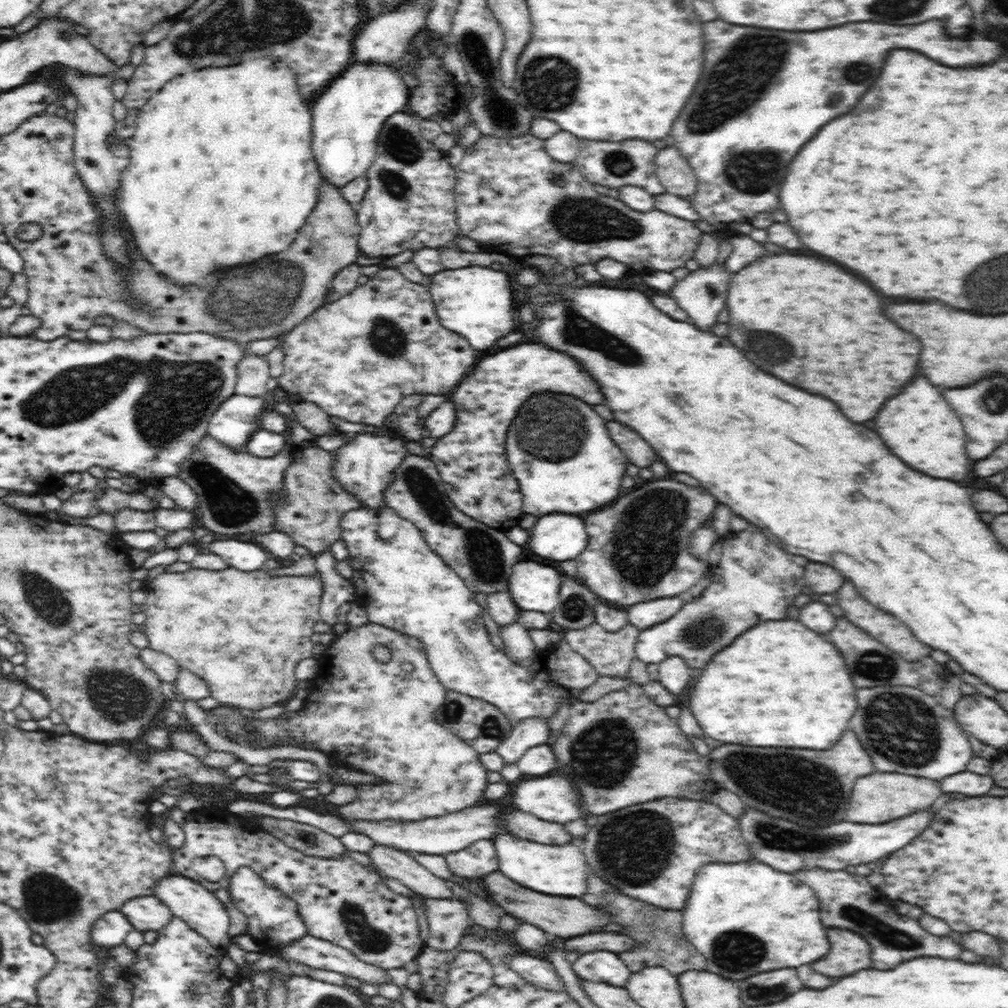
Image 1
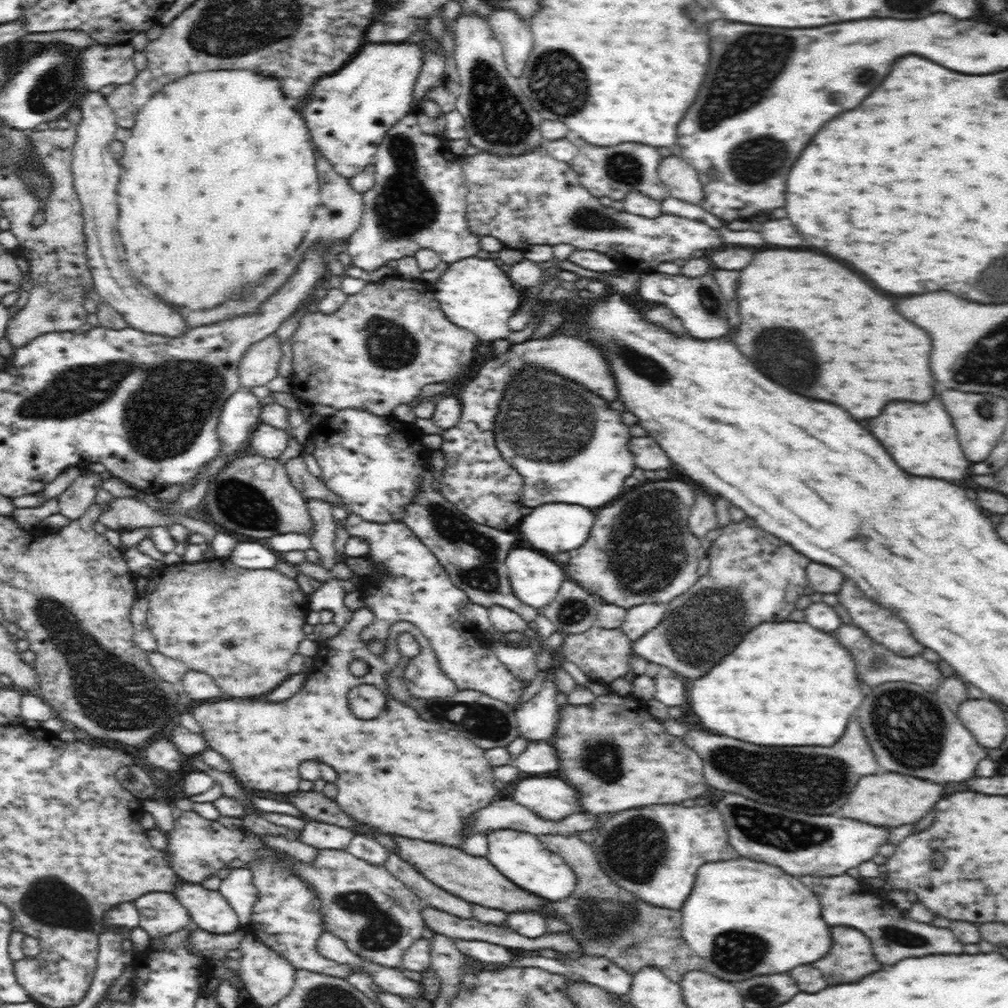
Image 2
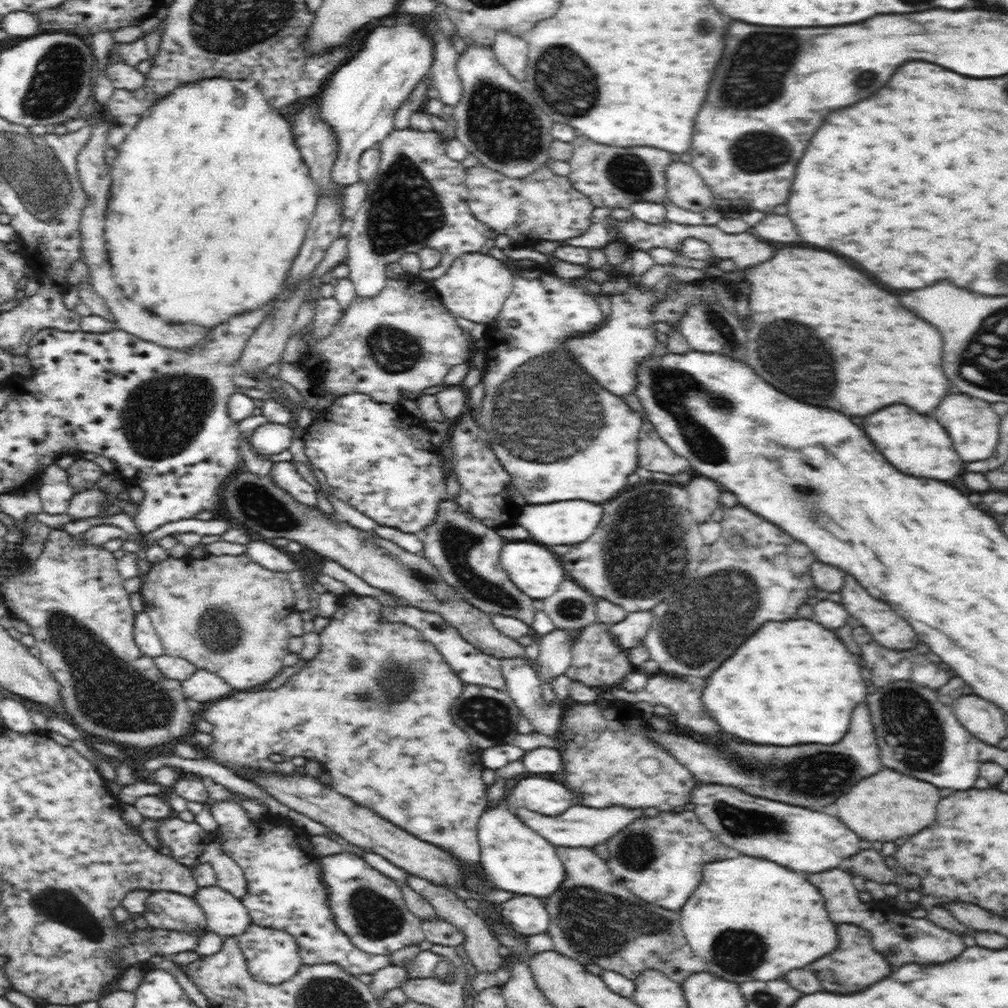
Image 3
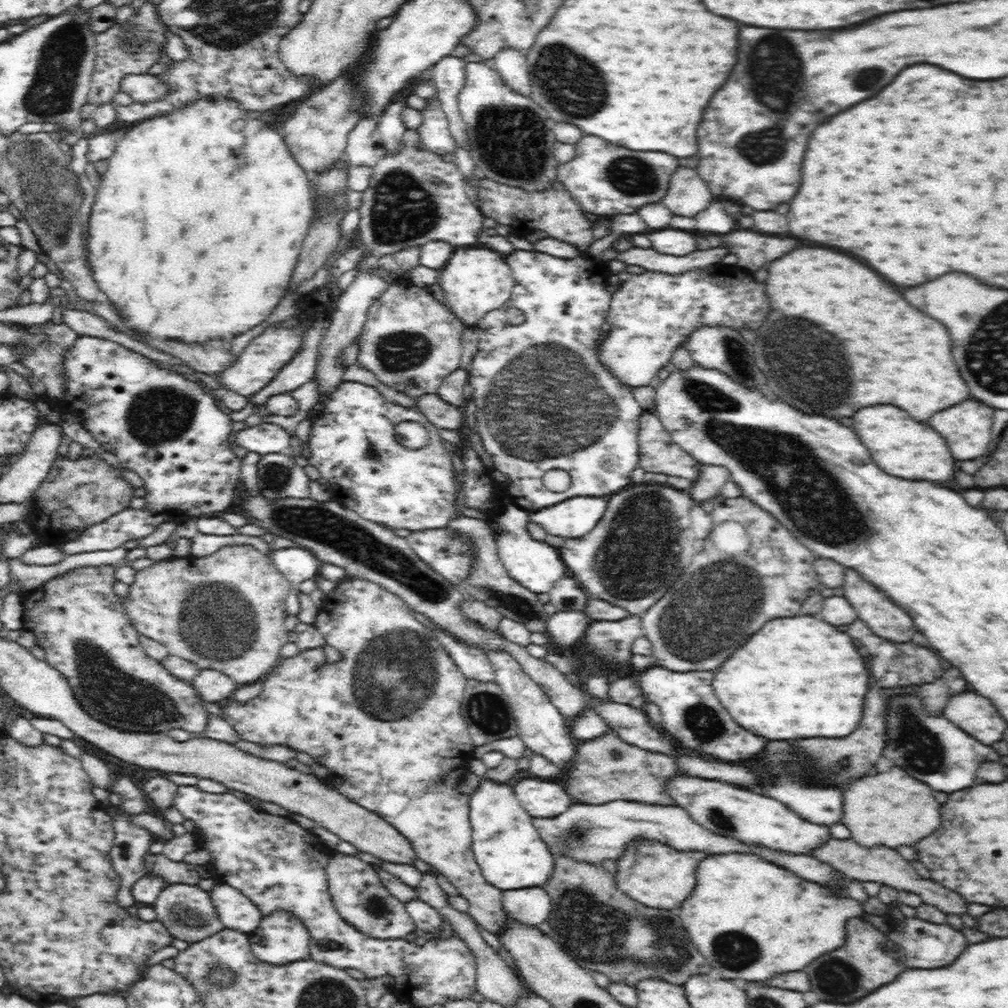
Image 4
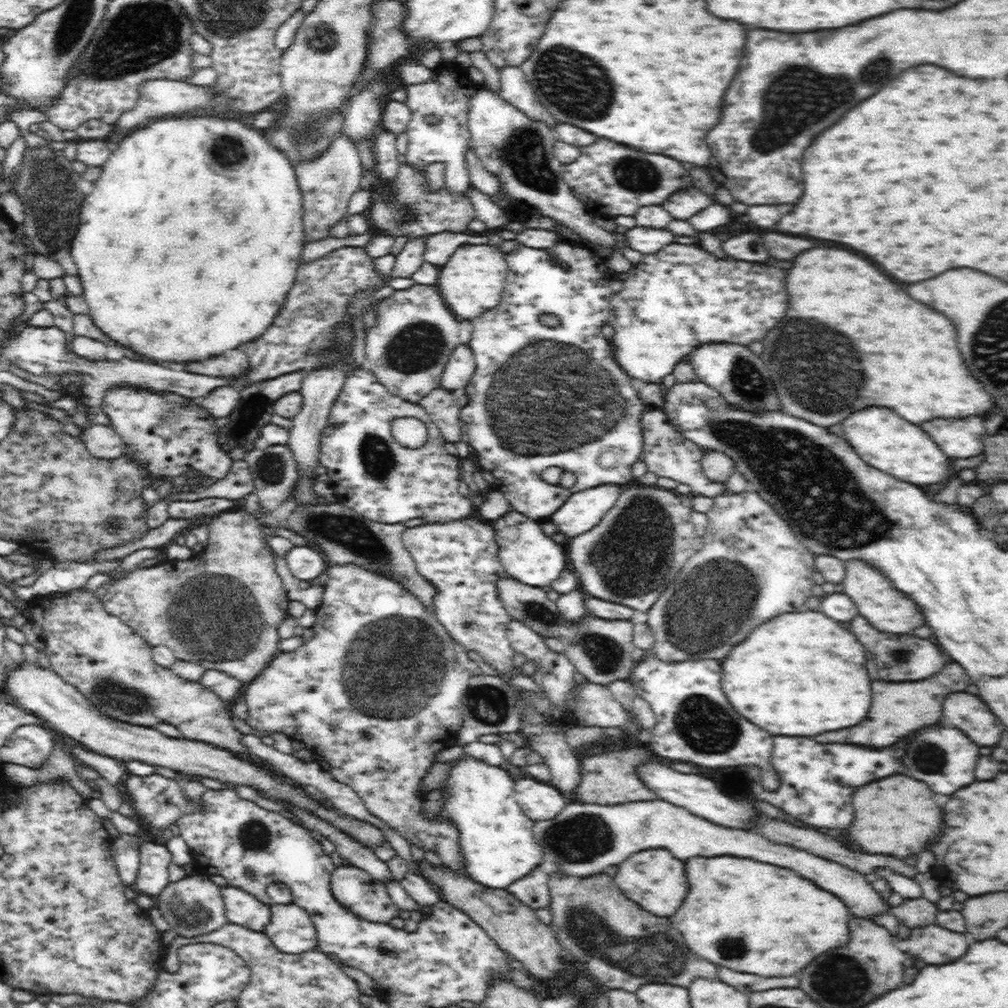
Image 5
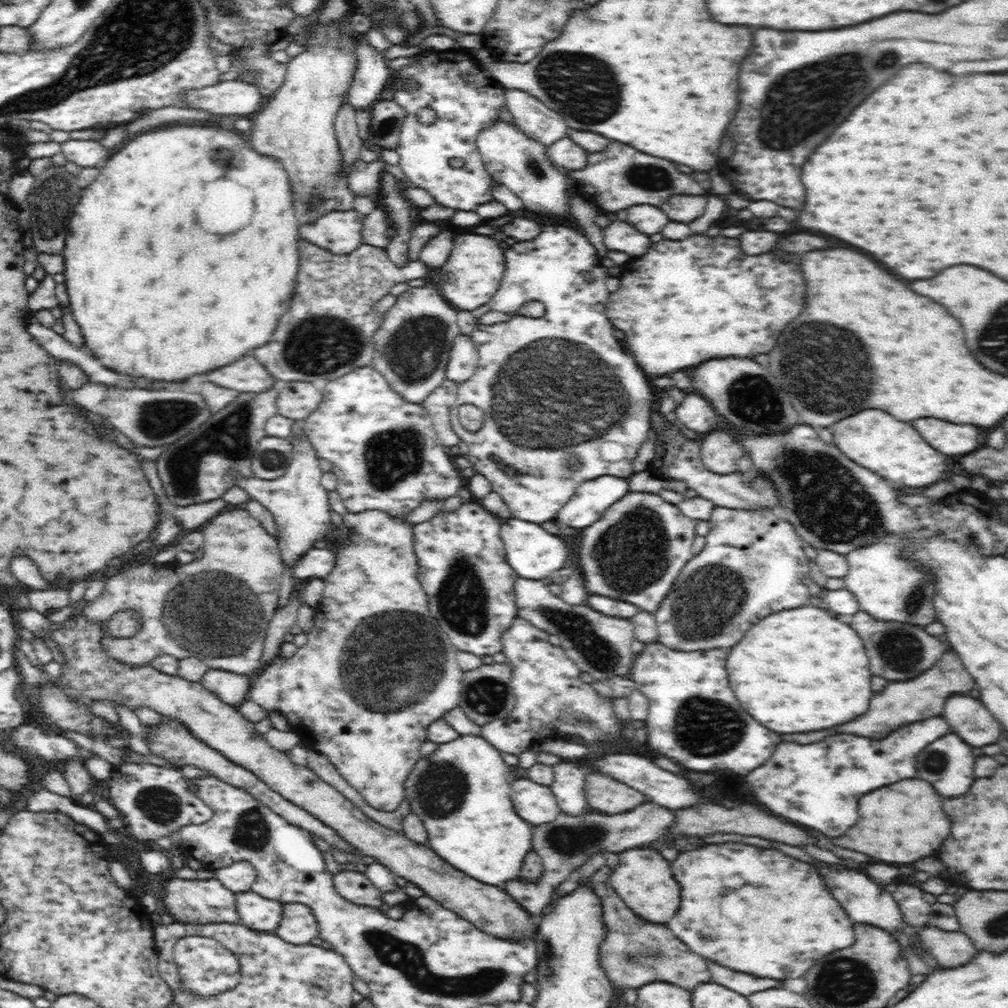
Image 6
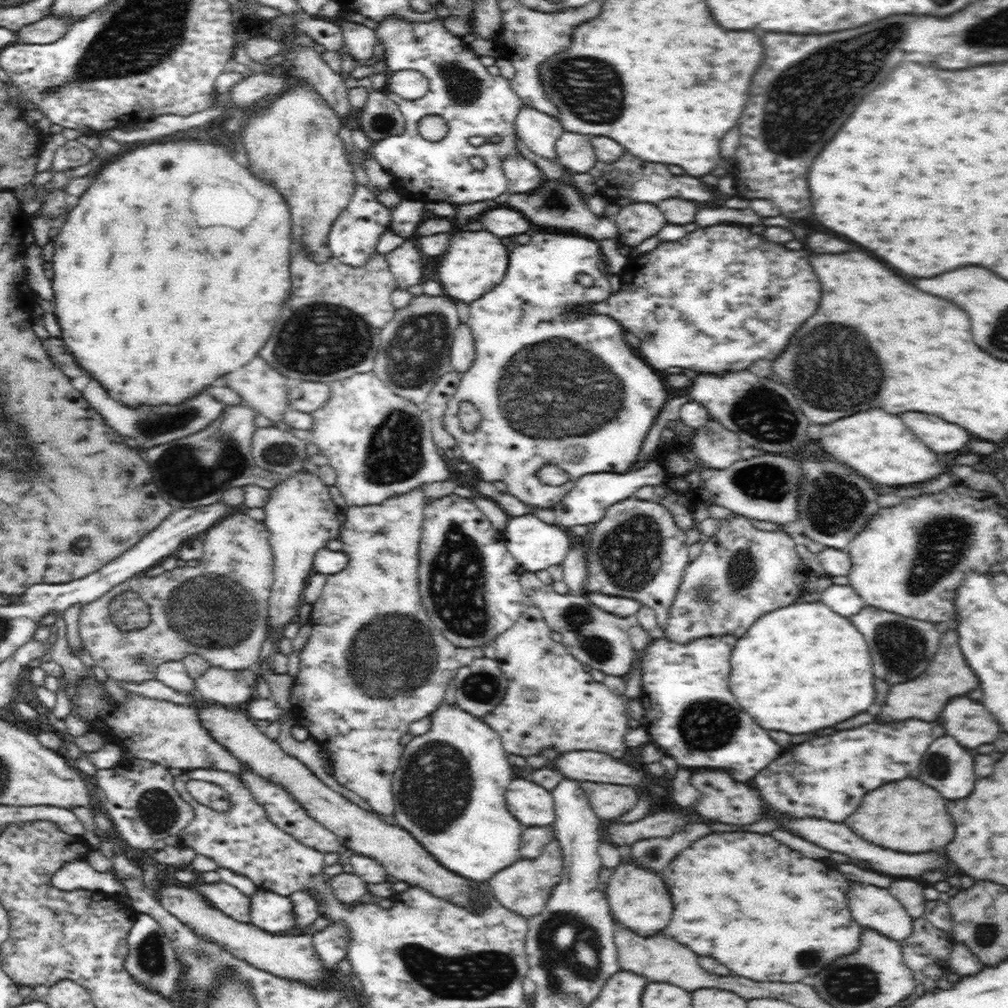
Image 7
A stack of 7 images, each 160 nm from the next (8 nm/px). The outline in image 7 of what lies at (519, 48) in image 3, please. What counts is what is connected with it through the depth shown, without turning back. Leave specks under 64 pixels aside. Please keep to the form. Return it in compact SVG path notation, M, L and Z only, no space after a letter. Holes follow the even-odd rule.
M523 106L514 125L517 137L526 144L528 150L546 160L557 162L555 144L566 130L562 121L534 108Z

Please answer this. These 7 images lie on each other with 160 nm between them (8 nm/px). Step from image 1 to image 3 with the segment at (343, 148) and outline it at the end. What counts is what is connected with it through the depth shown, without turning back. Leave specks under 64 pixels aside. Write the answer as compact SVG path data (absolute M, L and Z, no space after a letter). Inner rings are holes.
M412 15L394 16L394 26L374 28L361 48L338 67L326 80L320 96L320 118L336 136L337 157L331 170L331 180L339 186L360 181L359 160L364 152L378 145L395 126L395 112L410 96L410 92L426 77L434 60L434 41L417 26Z

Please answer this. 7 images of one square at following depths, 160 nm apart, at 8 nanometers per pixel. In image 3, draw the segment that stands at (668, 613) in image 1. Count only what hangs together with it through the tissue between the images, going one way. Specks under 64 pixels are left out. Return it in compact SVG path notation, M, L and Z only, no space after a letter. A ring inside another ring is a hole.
M648 610L648 612L627 613L626 618L622 622L608 625L609 631L622 648L627 650L643 644L648 629L655 622L655 618L650 612Z

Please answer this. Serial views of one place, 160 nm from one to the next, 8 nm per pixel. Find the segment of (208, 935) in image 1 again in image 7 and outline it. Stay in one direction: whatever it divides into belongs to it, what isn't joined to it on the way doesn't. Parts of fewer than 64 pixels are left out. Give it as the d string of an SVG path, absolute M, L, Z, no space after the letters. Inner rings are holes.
M256 891L250 896L250 924L270 934L286 932L293 926L292 901L270 891Z

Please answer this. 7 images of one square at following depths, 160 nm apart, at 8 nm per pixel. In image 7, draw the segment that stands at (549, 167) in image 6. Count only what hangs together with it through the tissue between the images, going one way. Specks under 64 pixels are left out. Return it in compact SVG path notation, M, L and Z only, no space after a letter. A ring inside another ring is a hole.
M518 156L518 158L507 158L501 160L501 168L504 176L508 179L507 193L532 193L543 185L544 176L540 168L534 162Z

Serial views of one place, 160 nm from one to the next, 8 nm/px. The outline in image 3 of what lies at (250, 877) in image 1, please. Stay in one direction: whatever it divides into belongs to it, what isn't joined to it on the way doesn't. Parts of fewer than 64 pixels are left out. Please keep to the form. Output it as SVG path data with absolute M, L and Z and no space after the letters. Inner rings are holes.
M236 801L214 802L210 814L218 823L222 850L243 870L246 894L241 901L252 924L289 934L297 942L303 965L338 965L355 977L374 974L392 965L391 954L366 954L338 930L328 903L329 894L320 879L322 867L313 853L309 832L300 826L282 823L282 819L272 813L254 820Z

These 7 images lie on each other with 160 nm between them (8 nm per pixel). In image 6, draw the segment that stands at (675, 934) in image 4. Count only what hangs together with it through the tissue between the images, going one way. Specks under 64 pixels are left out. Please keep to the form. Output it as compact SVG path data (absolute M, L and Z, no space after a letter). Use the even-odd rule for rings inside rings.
M602 867L588 881L588 888L600 900L601 920L605 923L606 934L600 948L601 969L616 990L638 990L648 982L670 982L684 986L684 990L694 990L700 982L710 982L706 972L706 958L692 954L684 942L680 942L666 926L648 924L636 916L624 904L610 879L613 869ZM650 948L650 950L646 950Z

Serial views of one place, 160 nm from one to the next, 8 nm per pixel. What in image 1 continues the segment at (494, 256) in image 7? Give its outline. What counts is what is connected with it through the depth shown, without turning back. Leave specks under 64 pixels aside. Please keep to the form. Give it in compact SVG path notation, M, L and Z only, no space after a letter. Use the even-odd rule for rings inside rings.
M470 265L457 269L444 269L431 276L428 290L436 309L440 324L464 337L471 348L486 350L494 346L498 338L508 336L514 330L514 310L517 295L512 296L510 280L506 272L492 267Z

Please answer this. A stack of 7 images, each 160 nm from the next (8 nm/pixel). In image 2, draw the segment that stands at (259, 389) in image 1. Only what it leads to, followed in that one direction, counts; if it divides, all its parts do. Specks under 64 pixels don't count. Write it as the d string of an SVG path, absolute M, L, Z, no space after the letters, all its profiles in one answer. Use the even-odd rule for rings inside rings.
M276 334L252 345L241 358L238 366L238 379L242 389L264 386L278 376L278 364L282 360L280 339Z

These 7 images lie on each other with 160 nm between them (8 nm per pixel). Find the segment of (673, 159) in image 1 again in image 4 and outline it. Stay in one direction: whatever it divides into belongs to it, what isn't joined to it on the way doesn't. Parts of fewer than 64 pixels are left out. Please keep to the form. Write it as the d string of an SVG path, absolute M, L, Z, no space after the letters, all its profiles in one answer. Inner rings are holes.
M678 168L672 174L670 188L660 203L676 216L693 217L708 208L710 202L712 194L698 172L692 168Z

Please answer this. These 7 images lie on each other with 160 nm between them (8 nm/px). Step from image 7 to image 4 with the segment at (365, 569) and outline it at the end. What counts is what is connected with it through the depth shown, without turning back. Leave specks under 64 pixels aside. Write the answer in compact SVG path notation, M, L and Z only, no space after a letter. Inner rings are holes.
M344 578L329 595L323 598L323 603L319 609L320 612L314 625L322 633L324 645L336 648L342 654L342 659L328 664L322 647L300 651L299 654L290 658L281 657L279 665L262 680L262 692L258 696L244 703L235 700L227 700L225 703L221 703L223 712L225 712L224 720L227 720L232 729L242 736L242 740L248 740L248 742L254 742L254 744L264 744L264 746L270 746L270 744L290 746L297 752L299 750L306 752L319 764L326 766L330 770L330 782L333 783L336 790L352 802L380 815L386 822L395 826L396 830L399 830L414 846L417 858L443 874L457 888L459 894L468 901L468 914L473 917L474 921L493 935L502 937L508 930L508 915L502 904L503 891L486 882L481 868L476 862L472 848L473 838L470 821L470 802L472 800L466 794L456 792L460 776L466 770L466 762L469 764L470 760L474 758L475 750L475 744L471 741L466 722L462 718L462 713L460 713L467 678L450 658L444 645L434 637L432 629L429 629L414 617L412 608L404 604L404 601L396 594L388 593L382 589L382 586L378 586L374 582L364 581L362 578Z

